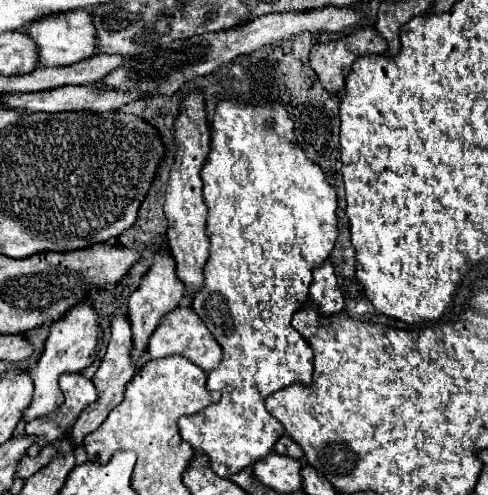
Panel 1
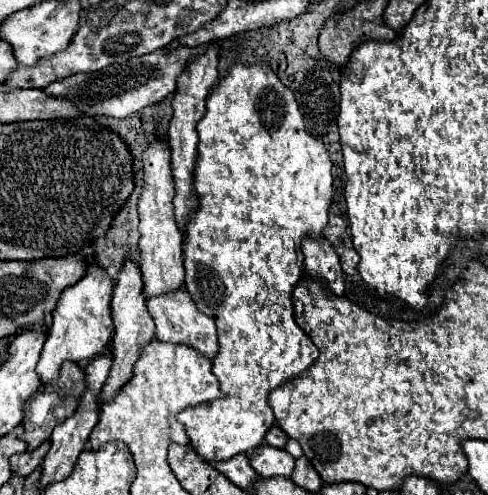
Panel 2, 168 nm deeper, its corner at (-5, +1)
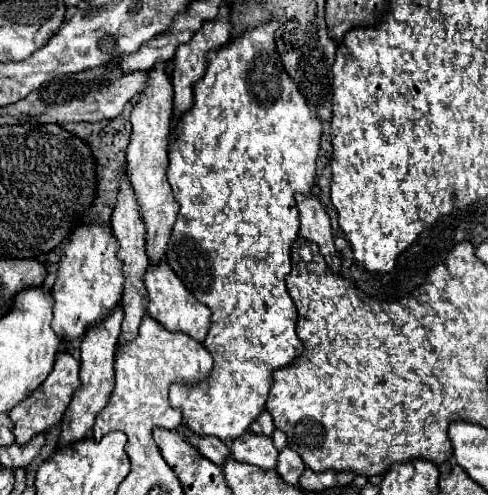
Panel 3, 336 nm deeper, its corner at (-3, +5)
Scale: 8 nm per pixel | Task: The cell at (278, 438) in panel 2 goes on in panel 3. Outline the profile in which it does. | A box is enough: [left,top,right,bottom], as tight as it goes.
[249,412,275,436]

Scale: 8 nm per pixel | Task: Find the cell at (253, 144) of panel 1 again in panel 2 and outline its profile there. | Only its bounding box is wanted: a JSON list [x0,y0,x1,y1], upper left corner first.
[177,62,333,462]

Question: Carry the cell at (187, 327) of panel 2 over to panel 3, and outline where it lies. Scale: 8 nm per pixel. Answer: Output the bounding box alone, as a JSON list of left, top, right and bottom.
[145,262,211,340]

